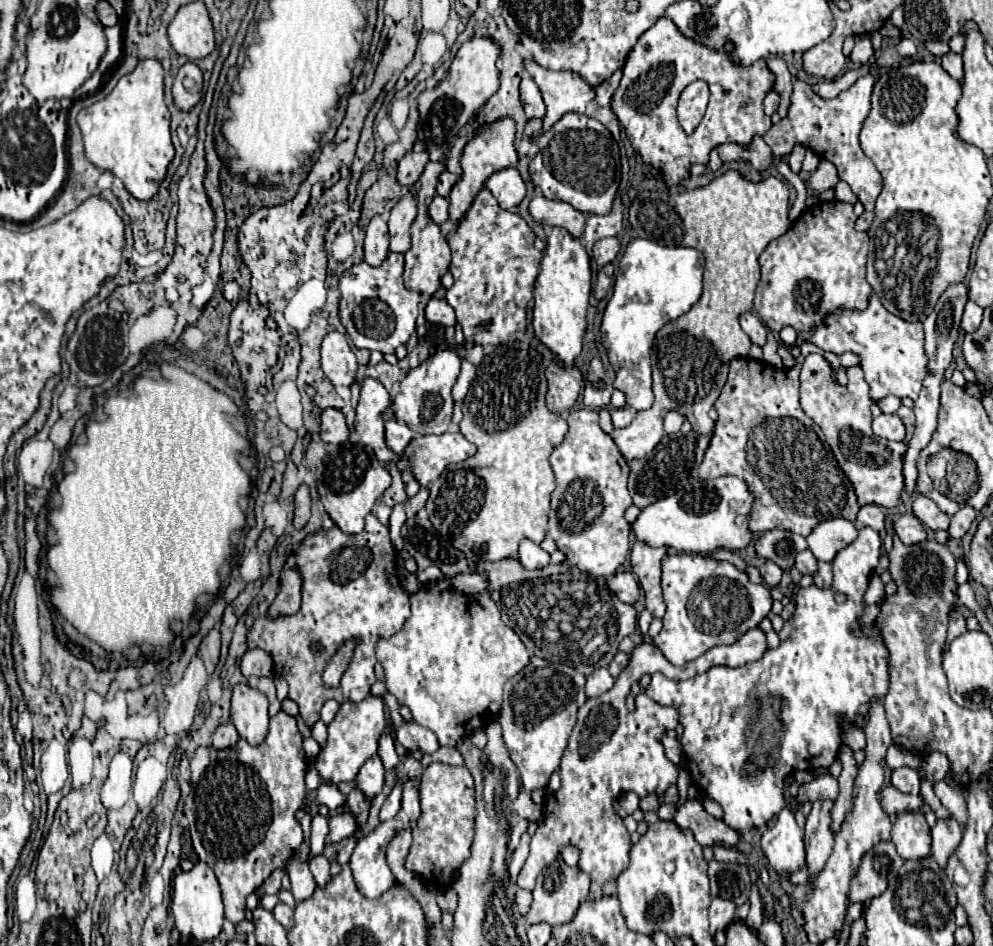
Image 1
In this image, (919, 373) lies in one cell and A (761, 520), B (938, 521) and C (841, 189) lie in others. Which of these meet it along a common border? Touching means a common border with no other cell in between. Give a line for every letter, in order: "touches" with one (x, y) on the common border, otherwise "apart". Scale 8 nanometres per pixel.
A: touches (835, 353)
B: apart
C: apart

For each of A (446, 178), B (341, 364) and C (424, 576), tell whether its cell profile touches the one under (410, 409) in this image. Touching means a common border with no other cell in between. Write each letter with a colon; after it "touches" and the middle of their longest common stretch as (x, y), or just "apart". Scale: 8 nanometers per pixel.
A: apart
B: apart
C: apart

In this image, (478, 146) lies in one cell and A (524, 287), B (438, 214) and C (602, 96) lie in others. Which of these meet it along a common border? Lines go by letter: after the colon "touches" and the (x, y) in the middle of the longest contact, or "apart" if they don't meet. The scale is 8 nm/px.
A: touches (470, 206)
B: touches (448, 208)
C: apart

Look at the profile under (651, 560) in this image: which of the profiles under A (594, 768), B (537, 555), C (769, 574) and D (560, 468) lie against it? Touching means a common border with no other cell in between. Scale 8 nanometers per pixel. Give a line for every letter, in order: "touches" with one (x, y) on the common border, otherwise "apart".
A: apart
B: apart
C: apart
D: touches (630, 549)

